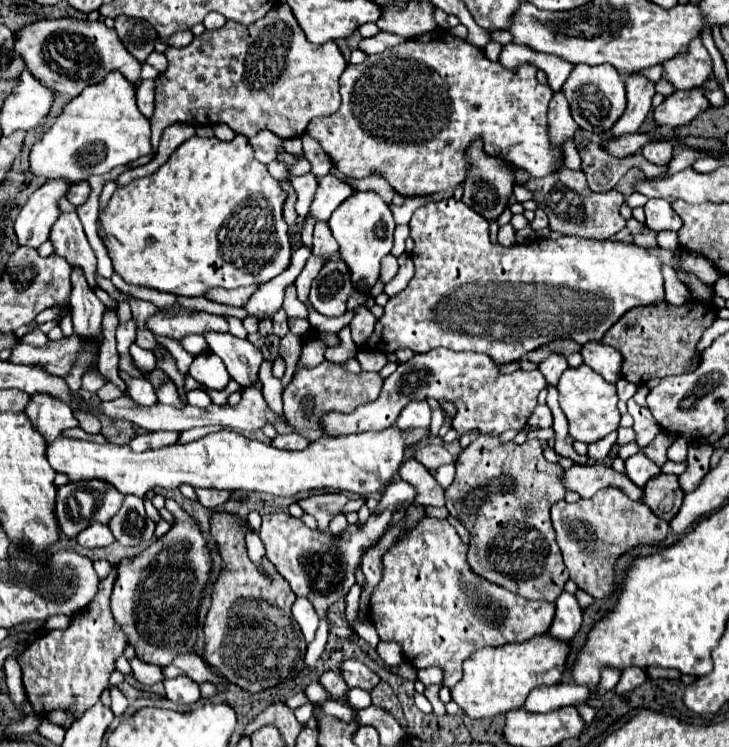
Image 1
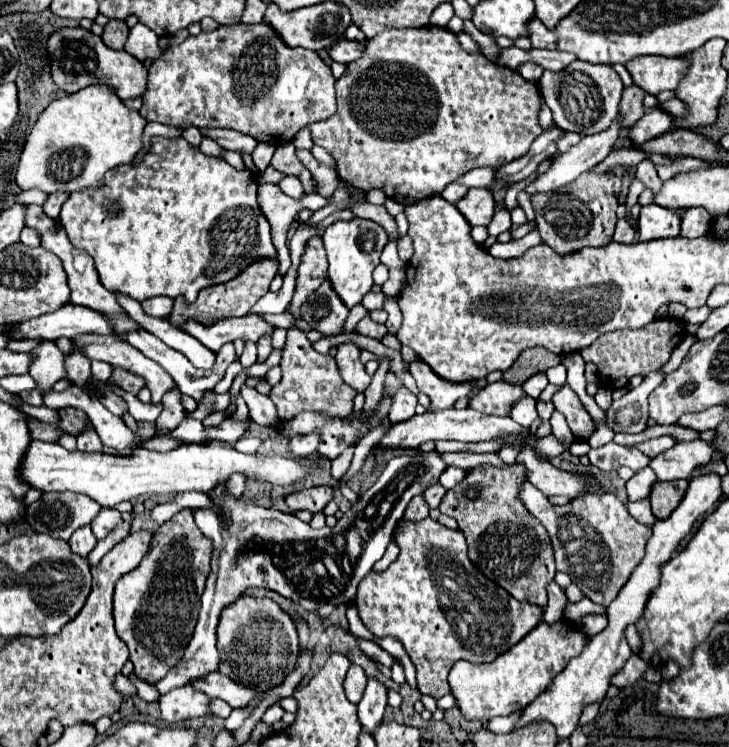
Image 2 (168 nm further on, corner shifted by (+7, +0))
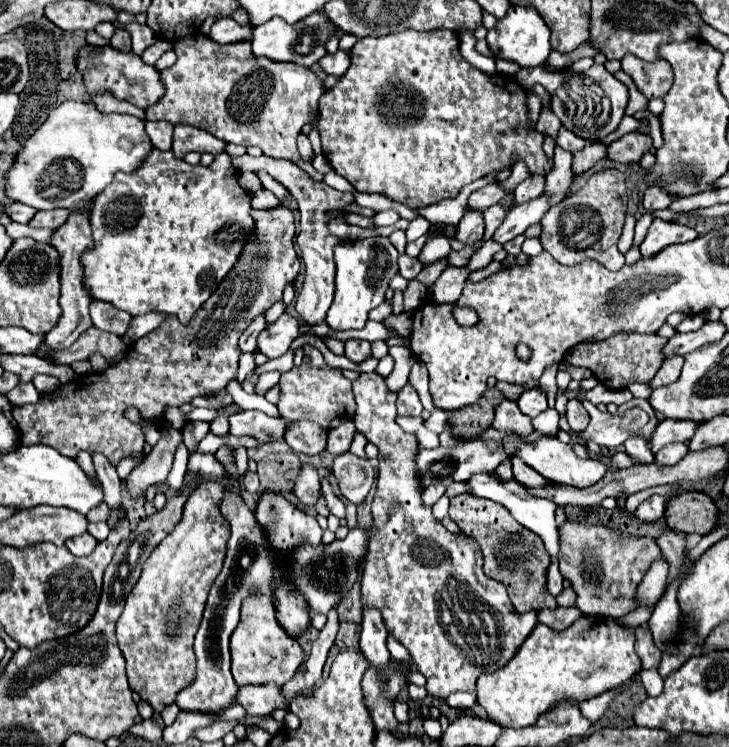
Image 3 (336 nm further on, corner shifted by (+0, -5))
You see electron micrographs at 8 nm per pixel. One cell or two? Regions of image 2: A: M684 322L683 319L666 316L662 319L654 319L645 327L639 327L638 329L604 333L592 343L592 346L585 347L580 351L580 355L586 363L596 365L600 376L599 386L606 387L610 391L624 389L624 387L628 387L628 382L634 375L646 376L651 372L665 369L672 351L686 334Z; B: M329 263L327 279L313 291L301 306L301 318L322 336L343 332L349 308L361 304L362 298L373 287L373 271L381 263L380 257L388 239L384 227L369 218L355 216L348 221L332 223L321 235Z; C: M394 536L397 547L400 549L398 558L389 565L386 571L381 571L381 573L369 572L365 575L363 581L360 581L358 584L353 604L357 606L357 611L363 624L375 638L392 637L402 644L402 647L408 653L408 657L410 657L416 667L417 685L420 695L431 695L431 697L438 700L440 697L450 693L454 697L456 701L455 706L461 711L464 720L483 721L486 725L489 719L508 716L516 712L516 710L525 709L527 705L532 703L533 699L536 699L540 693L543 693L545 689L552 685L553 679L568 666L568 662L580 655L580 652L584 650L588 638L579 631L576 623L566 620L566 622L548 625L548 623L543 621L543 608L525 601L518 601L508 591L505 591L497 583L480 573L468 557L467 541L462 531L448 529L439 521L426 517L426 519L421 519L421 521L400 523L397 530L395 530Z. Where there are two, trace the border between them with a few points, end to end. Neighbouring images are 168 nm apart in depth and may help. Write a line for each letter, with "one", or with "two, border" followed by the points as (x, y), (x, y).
A: one
B: two, border (327, 277), (338, 298), (348, 308)
C: two, border (542, 619), (514, 645), (490, 661), (459, 659), (448, 672), (450, 692)

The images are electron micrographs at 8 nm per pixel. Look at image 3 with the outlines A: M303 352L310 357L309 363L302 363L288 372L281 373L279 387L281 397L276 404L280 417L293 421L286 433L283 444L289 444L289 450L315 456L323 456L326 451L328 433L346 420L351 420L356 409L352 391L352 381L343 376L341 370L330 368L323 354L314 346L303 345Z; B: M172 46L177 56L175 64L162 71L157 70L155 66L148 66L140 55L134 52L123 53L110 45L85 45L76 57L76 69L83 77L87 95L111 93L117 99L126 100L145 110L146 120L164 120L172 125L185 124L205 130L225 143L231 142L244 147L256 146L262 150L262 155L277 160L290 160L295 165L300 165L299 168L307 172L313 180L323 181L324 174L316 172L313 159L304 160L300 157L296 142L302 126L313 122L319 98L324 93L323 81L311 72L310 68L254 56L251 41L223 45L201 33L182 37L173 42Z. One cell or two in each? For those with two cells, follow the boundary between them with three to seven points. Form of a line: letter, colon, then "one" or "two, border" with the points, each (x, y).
A: two, border (293, 422), (296, 420), (309, 420), (329, 429)
B: two, border (160, 71), (162, 84), (165, 88), (163, 95), (155, 103), (144, 109)

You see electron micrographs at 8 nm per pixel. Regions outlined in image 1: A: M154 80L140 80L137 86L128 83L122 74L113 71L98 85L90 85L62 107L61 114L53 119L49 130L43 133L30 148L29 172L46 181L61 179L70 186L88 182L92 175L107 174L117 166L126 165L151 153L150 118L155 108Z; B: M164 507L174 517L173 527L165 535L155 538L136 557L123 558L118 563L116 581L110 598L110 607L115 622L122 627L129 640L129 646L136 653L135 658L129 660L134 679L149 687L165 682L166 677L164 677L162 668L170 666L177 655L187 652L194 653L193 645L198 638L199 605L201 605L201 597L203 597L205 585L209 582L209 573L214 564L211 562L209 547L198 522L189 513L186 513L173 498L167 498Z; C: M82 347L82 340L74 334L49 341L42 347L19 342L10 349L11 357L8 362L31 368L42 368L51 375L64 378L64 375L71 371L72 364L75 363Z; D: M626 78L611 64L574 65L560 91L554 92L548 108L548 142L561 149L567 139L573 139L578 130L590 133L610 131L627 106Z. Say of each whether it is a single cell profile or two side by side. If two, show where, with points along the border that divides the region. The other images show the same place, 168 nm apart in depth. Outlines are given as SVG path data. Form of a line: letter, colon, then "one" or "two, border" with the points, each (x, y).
A: two, border (136, 86), (136, 107), (149, 119)
B: two, border (135, 656), (140, 660), (161, 668)
C: one
D: two, border (560, 90), (566, 99), (571, 118), (580, 129)

